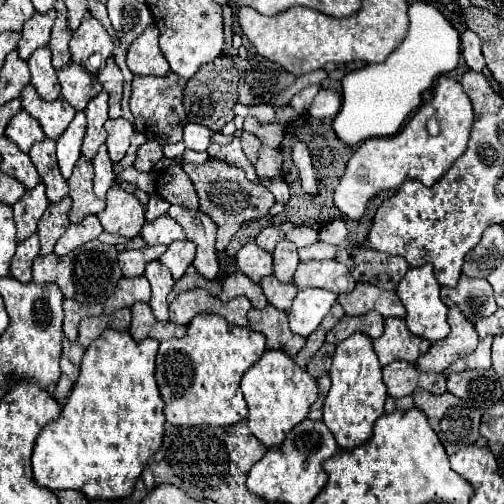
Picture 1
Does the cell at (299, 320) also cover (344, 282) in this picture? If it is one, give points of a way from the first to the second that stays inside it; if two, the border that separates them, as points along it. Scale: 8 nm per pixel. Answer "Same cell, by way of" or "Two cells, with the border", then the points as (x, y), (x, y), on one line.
Two cells, with the border (299, 290), (307, 288), (320, 288), (335, 293), (337, 296)

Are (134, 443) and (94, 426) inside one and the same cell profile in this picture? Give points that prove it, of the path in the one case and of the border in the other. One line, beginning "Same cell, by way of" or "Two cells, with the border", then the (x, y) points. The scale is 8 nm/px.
Same cell, by way of (132, 445)

